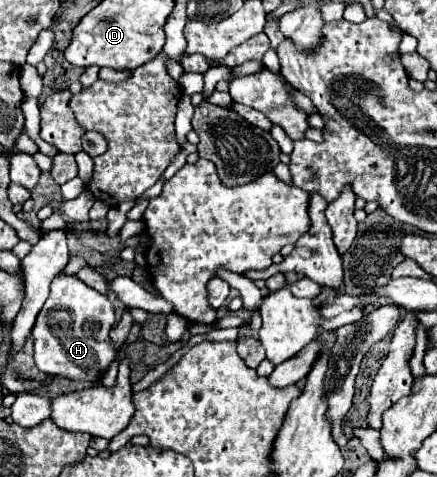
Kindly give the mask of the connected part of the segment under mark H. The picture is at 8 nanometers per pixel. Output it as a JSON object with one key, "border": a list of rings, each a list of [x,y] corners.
{"border":[[[57,276],[51,282],[51,294],[33,328],[37,368],[49,376],[97,382],[117,356],[109,338],[113,326],[115,310],[107,296],[83,284],[77,276]]]}

